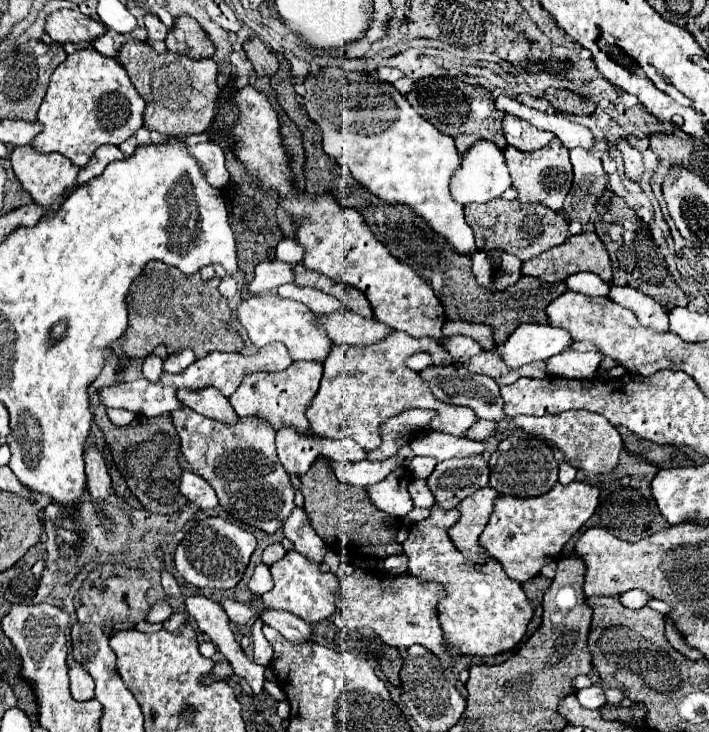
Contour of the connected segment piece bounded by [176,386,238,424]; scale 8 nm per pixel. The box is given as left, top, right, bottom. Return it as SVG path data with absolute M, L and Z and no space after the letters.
M206 386L204 390L178 390L176 396L180 398L180 402L186 408L192 408L198 414L204 414L208 418L214 418L214 420L220 420L226 424L232 424L238 418L234 408L230 406L228 398L222 396L212 386Z

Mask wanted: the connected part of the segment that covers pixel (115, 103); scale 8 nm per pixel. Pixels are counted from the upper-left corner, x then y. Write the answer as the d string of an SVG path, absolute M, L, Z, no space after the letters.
M86 46L54 70L44 102L38 110L38 122L44 130L32 140L38 152L58 152L82 168L102 144L120 146L138 128L142 128L144 100L132 86L126 70L114 58L106 58L92 46Z

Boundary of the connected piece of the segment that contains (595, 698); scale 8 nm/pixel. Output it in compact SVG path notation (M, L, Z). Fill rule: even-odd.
M592 684L586 690L580 690L576 696L578 696L578 700L584 708L602 708L602 706L608 704L606 696L604 696L604 690L598 684Z

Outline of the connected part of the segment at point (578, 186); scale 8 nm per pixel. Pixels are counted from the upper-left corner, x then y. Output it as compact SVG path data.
M582 148L570 150L570 160L574 166L574 184L568 194L568 202L564 202L562 214L568 220L580 220L586 224L594 216L598 196L606 190L606 172L602 162Z

